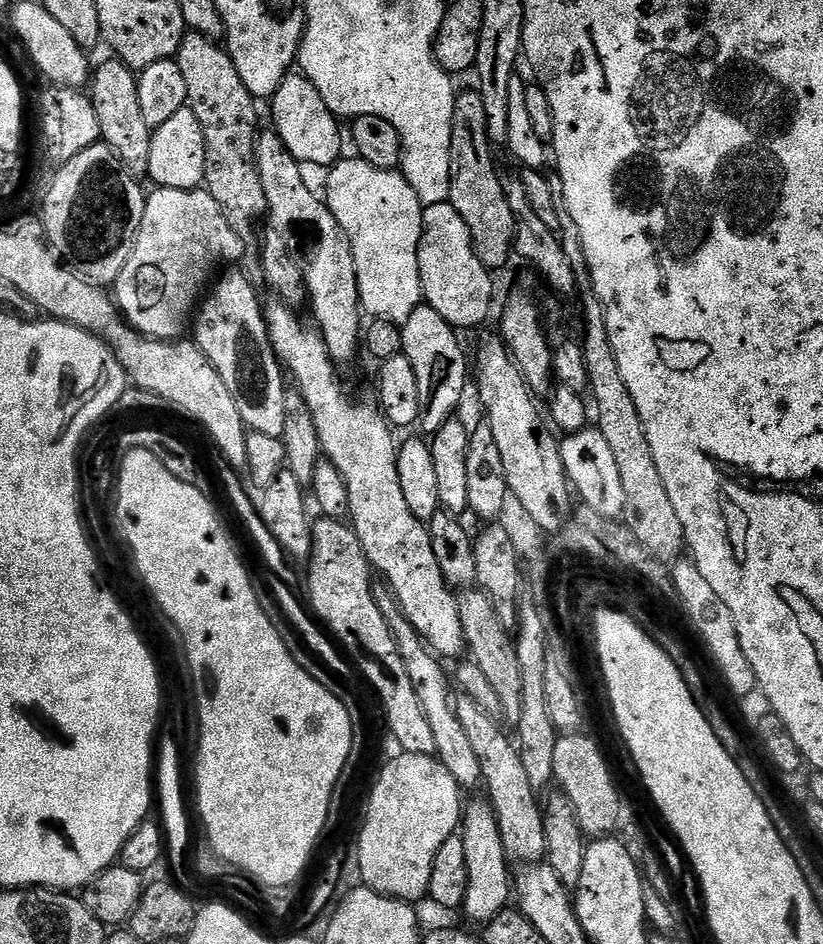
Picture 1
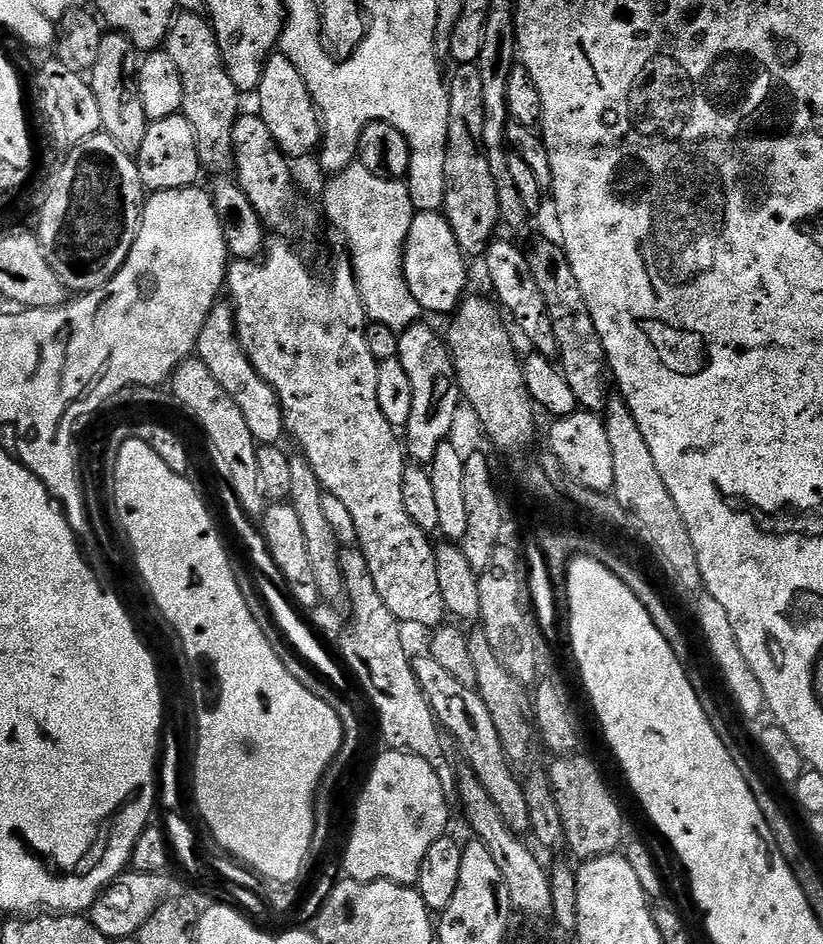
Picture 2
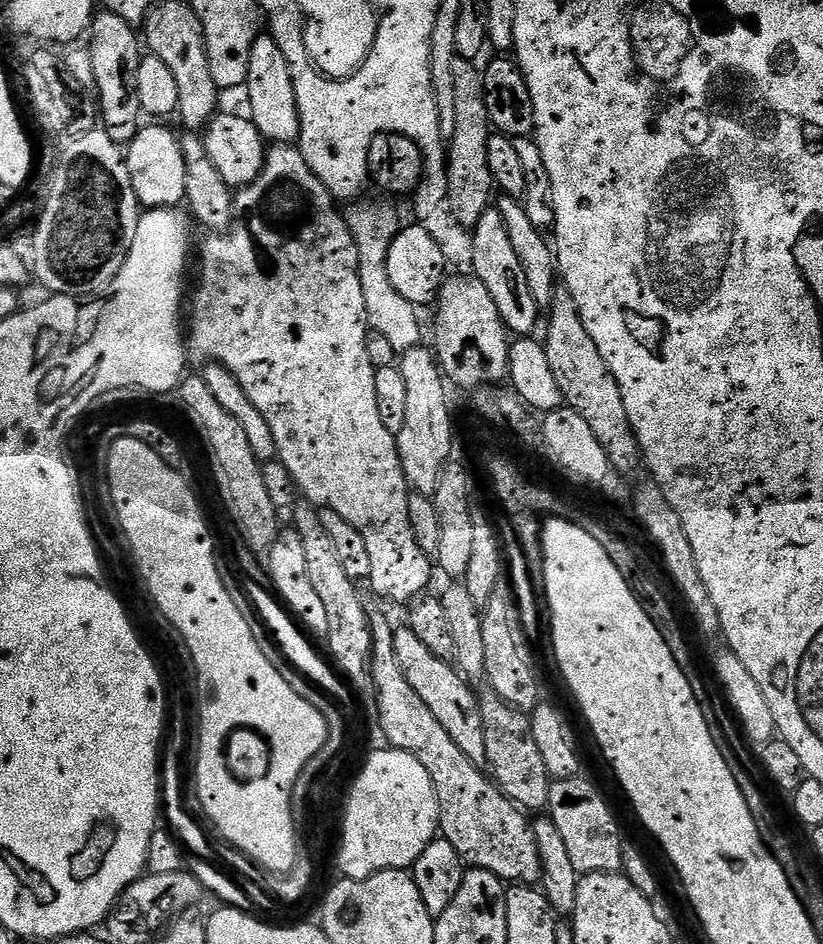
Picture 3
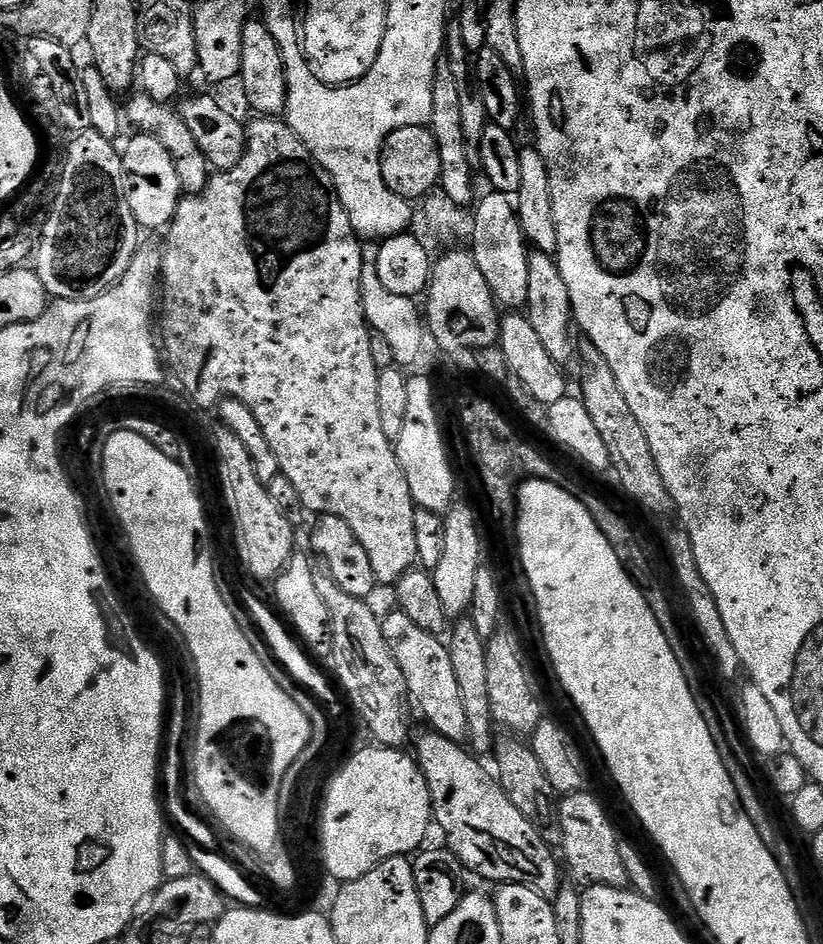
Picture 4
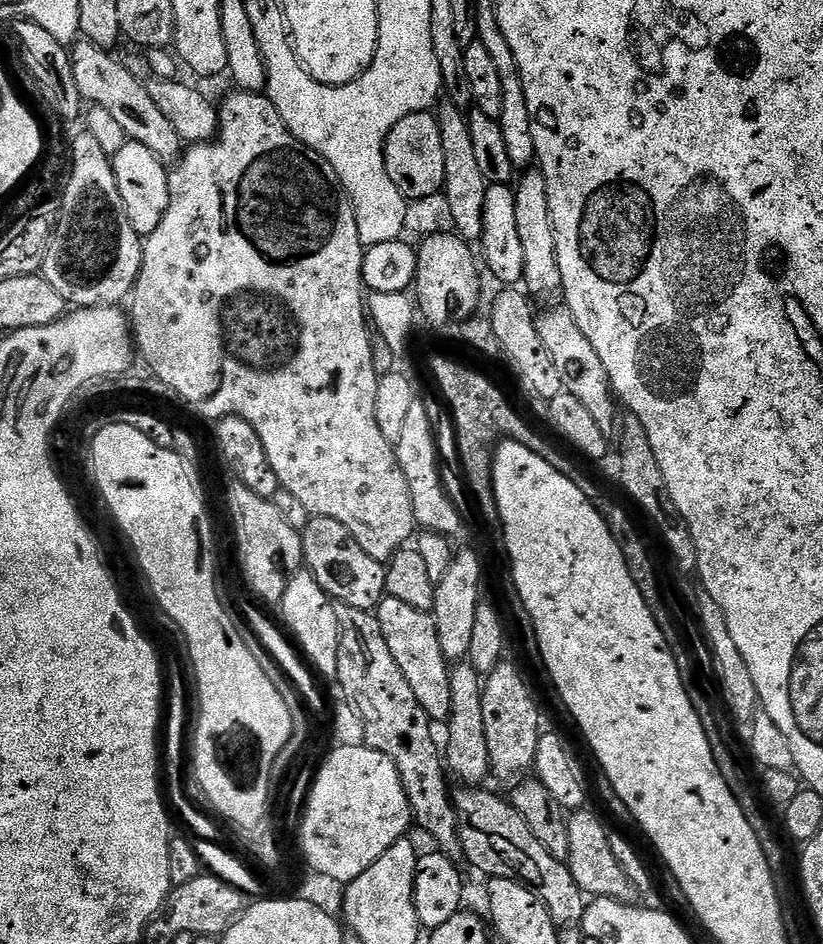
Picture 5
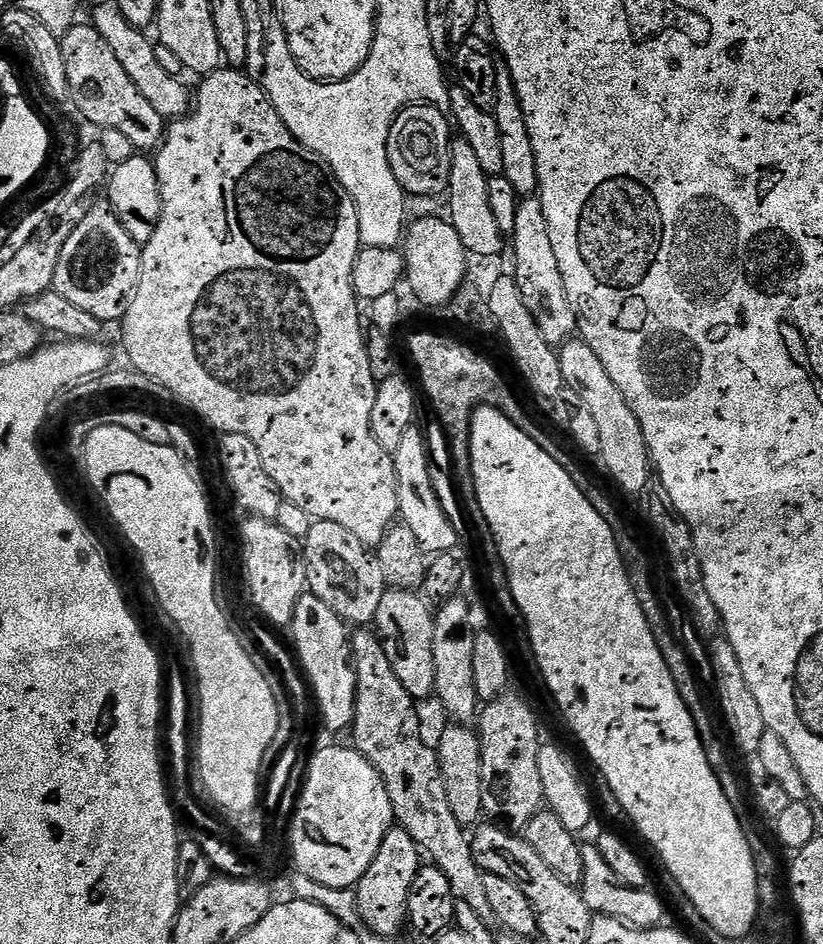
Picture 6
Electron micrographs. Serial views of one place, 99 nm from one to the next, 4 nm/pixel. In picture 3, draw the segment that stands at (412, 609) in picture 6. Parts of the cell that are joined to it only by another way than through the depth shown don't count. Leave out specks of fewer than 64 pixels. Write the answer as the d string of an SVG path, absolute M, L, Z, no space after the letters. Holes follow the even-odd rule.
M407 626L397 627L394 631L394 654L398 658L398 666L402 666L402 674L406 674L406 682L414 686L414 694L426 702L430 714L446 726L446 734L458 742L458 750L466 754L474 763L483 765L487 761L486 734L482 726L482 710L477 693L472 693L473 685L449 661L443 660L414 634Z

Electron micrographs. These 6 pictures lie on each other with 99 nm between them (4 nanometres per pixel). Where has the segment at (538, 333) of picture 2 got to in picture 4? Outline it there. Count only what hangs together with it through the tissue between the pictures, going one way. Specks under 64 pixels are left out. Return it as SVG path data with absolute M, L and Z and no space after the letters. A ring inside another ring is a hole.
M495 190L489 193L480 202L478 200L473 209L475 222L470 250L497 303L508 310L520 310L528 298L528 243L522 234L513 199L507 193Z

